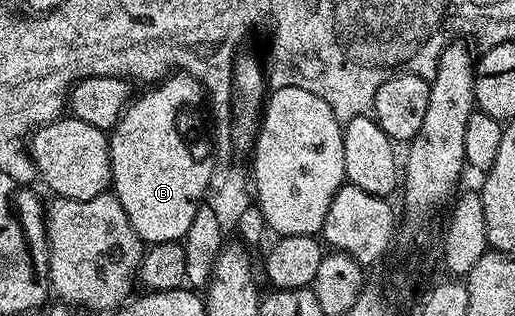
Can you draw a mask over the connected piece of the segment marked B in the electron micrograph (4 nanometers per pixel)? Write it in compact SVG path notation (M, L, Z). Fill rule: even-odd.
M173 73L157 82L153 91L137 94L124 110L116 126L108 135L112 186L116 200L122 205L134 233L145 245L154 243L179 243L185 238L194 215L209 194L212 173L210 135L204 132L206 123L206 92L194 76Z

